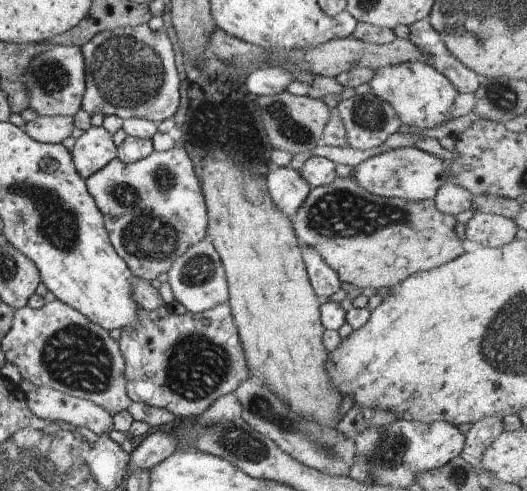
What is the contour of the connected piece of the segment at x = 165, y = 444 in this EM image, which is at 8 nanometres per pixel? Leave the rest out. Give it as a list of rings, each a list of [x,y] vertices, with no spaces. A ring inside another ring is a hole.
[[[158,430],[148,435],[130,454],[128,475],[132,471],[150,470],[159,465],[176,450],[177,445],[178,439],[171,433]]]

